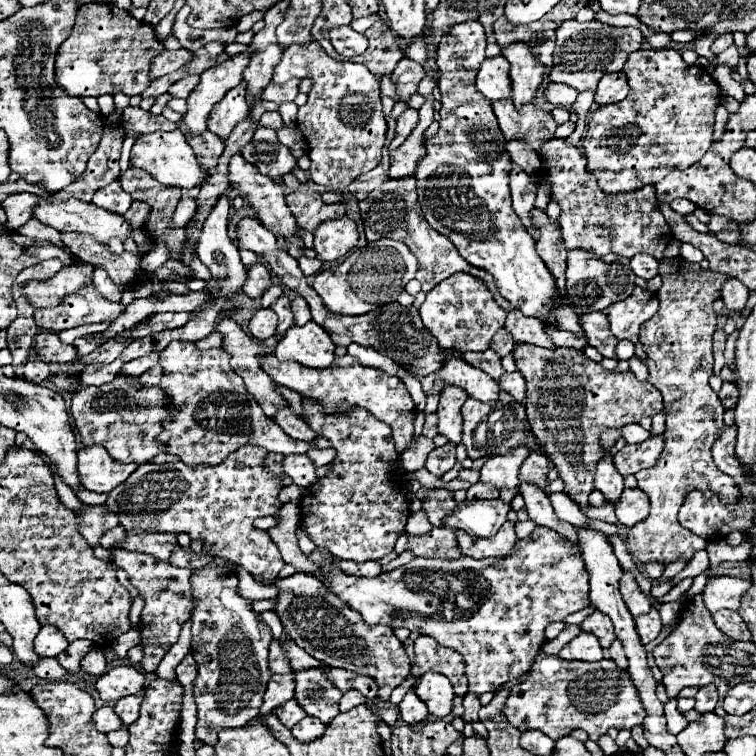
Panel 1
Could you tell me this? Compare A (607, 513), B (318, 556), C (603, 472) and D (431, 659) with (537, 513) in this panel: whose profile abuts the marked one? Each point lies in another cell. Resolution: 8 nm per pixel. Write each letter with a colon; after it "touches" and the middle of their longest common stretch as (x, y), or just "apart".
A: apart
B: touches (557, 532)
C: apart
D: apart

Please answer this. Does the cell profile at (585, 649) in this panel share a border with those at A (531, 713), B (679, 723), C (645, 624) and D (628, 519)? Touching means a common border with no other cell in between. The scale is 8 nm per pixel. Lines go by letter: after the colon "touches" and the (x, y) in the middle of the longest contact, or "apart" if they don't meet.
A: touches (579, 659)
B: apart
C: apart
D: apart

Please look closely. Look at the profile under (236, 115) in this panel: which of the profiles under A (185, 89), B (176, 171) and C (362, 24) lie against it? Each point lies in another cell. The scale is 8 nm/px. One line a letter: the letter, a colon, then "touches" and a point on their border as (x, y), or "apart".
A: apart
B: apart
C: apart

